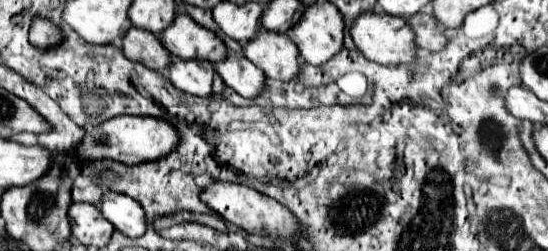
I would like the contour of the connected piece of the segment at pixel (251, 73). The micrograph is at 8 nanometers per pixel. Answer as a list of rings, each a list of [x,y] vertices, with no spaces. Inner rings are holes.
[[[229,53],[223,61],[215,63],[213,67],[223,79],[223,83],[243,97],[253,97],[261,93],[261,87],[265,85],[265,75],[261,75],[261,71],[243,55]]]

